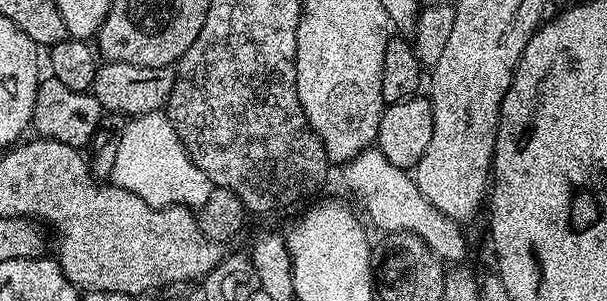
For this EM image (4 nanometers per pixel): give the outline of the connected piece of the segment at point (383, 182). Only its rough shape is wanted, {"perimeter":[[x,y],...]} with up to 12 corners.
{"perimeter":[[378,148],[343,163],[380,232],[416,234],[441,263],[463,263],[461,227]]}

